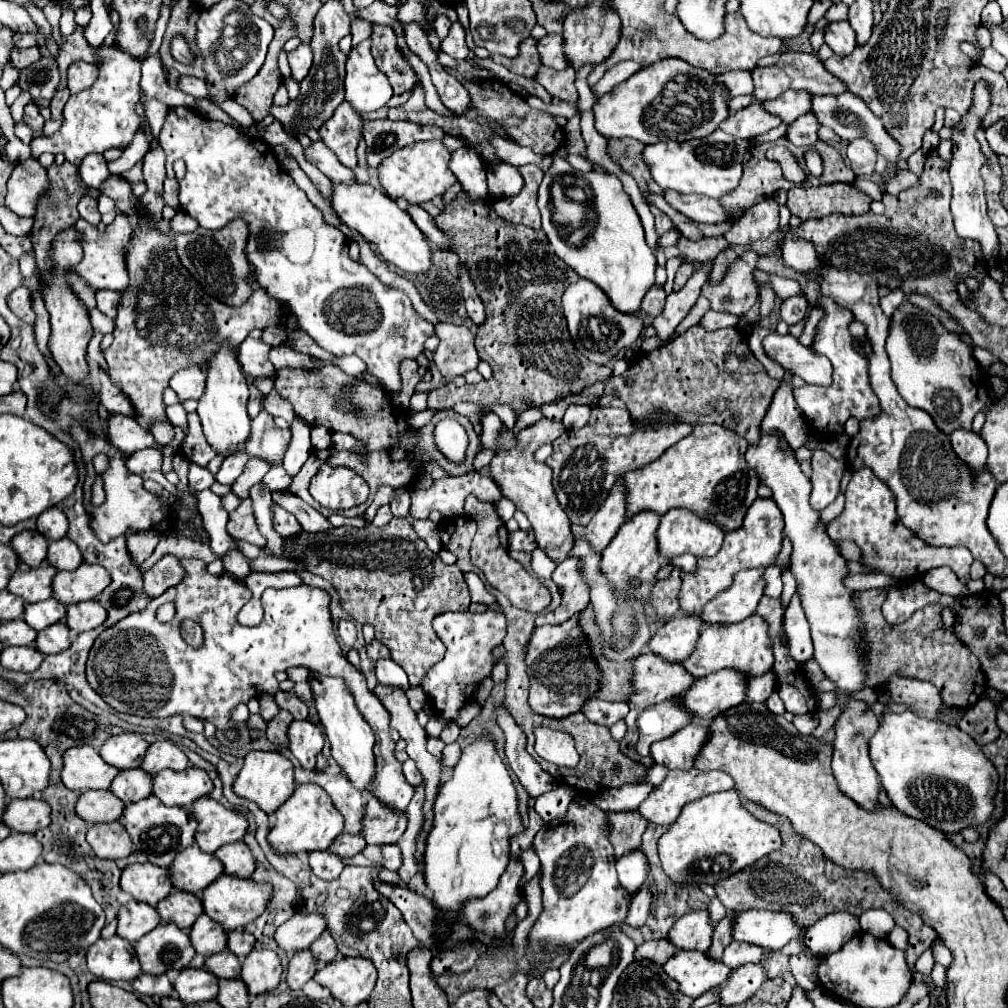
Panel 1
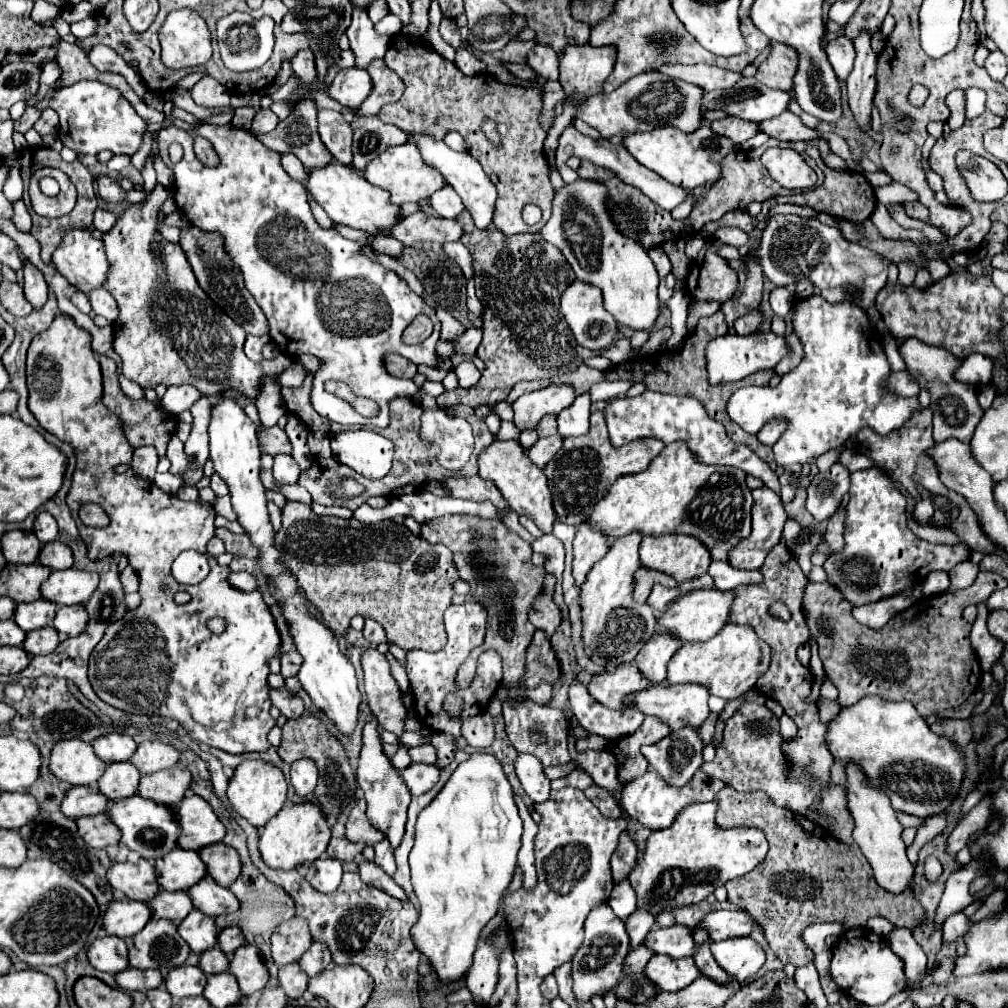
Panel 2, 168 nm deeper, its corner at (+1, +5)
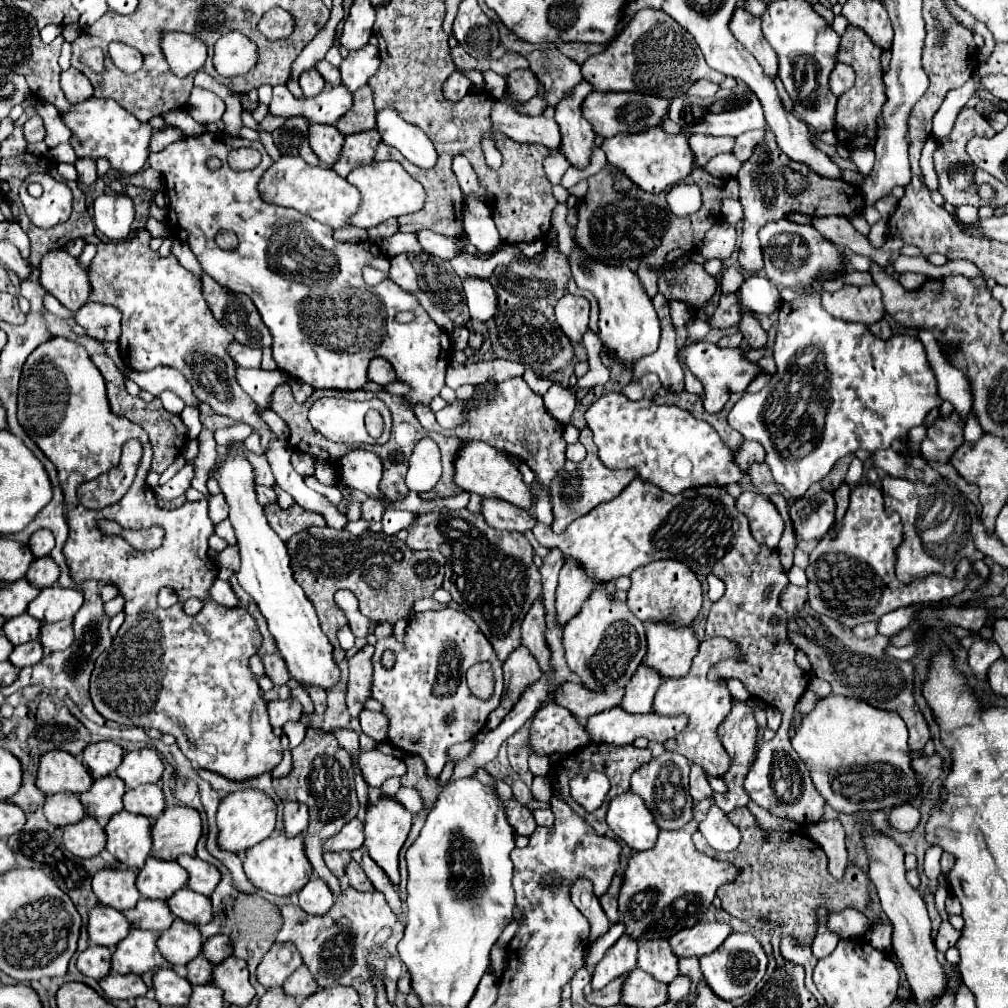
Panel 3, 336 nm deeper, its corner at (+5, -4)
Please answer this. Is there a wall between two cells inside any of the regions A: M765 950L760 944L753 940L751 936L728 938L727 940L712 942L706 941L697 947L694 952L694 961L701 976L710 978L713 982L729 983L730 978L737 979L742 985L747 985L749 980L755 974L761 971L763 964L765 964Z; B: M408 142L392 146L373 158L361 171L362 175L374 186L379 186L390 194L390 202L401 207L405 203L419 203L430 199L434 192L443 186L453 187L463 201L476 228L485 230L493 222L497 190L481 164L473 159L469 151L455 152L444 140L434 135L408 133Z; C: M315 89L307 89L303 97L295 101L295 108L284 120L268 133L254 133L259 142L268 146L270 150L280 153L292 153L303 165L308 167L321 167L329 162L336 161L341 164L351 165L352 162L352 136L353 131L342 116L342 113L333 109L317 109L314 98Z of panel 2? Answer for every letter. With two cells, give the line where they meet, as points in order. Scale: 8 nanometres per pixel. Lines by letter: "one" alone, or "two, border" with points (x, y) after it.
A: two, border (710, 943), (709, 949), (712, 957), (730, 977)
B: two, border (409, 140), (418, 150), (420, 157), (442, 175), (446, 184)
C: two, border (318, 109), (318, 135), (320, 141), (334, 160)

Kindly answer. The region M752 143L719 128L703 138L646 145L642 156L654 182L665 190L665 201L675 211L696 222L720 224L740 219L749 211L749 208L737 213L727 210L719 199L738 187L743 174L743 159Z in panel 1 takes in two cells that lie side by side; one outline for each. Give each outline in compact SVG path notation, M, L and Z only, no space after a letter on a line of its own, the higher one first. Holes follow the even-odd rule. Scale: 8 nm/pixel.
M719 128L703 138L646 145L642 156L650 169L652 179L663 190L700 194L719 200L738 187L743 174L743 159L752 143L751 140L735 138Z
M665 190L665 201L675 211L684 214L696 222L704 224L720 224L740 219L749 211L749 208L740 212L727 210L719 200L711 199L700 194L680 194L674 191Z

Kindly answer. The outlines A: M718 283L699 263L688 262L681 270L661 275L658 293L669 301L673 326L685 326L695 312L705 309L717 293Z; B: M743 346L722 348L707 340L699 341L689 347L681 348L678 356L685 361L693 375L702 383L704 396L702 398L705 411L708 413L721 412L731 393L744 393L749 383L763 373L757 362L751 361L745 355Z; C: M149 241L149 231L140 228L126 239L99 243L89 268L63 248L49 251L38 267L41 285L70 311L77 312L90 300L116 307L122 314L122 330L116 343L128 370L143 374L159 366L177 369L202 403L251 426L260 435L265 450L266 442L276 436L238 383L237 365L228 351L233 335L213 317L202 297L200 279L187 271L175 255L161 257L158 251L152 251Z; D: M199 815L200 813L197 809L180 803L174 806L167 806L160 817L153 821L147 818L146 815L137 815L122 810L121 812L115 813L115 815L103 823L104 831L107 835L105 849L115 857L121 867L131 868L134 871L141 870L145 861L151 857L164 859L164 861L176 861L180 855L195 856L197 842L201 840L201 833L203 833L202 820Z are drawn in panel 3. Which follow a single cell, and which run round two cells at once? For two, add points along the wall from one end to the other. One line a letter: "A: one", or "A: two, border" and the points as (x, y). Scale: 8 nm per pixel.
A: two, border (669, 301), (684, 302), (695, 311)
B: one
C: two, border (88, 268), (91, 287), (90, 299)
D: two, border (153, 821), (150, 831), (152, 856)

